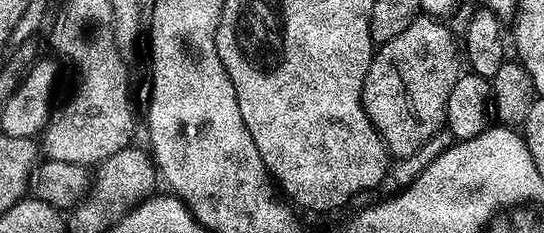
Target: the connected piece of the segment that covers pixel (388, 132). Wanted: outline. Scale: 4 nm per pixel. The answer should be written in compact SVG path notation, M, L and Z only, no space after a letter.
M421 16L406 32L373 53L364 81L364 111L388 145L389 155L405 158L445 125L446 100L462 73L462 50L447 21Z

